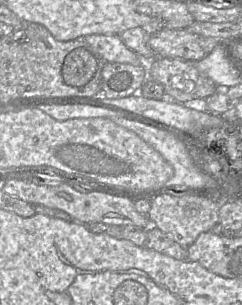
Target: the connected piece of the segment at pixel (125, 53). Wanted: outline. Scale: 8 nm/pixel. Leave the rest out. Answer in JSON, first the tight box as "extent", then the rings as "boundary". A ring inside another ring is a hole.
{"extent":[81,34,146,64],"boundary":[[[90,34],[81,36],[105,62],[146,64],[140,55],[129,49],[119,35]]]}

